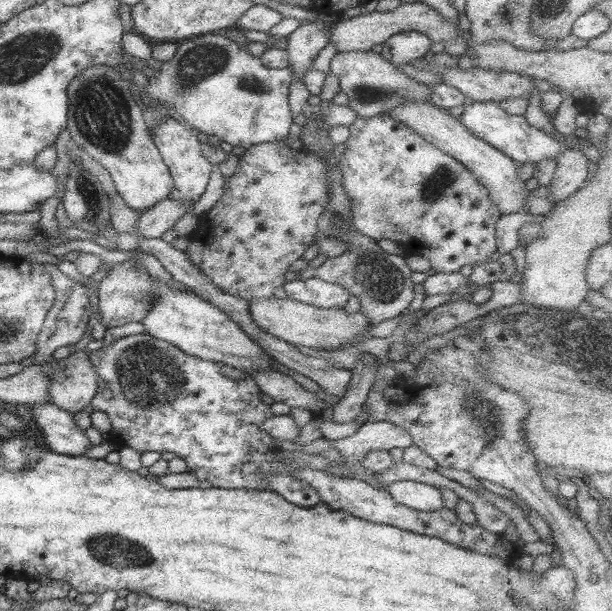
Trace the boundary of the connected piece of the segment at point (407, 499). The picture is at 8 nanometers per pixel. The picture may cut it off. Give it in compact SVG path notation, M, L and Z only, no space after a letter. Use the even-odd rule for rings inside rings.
M394 481L386 487L396 502L416 511L431 512L445 507L442 493L436 486L415 481Z

